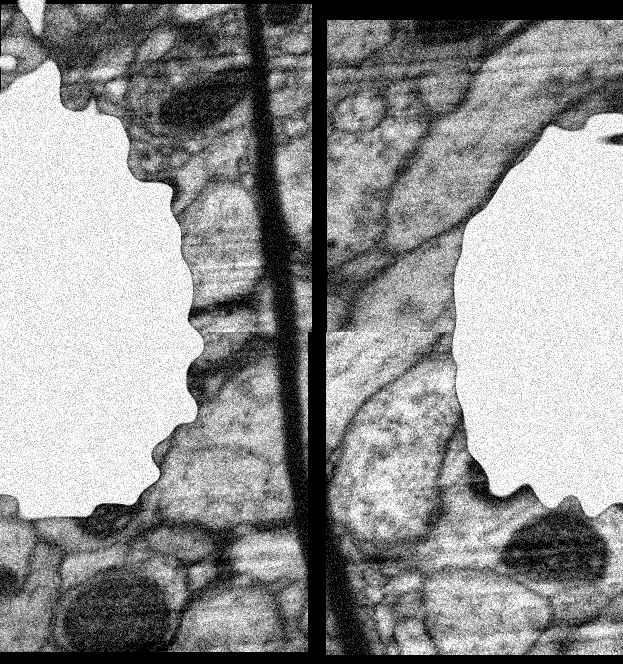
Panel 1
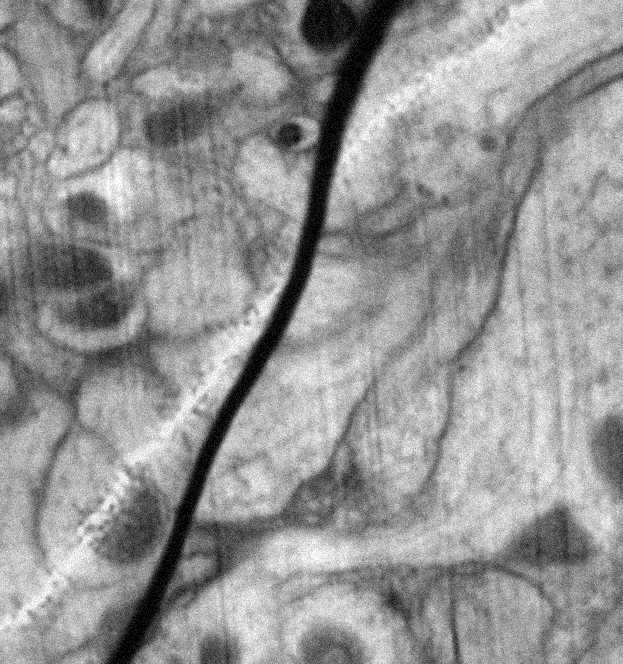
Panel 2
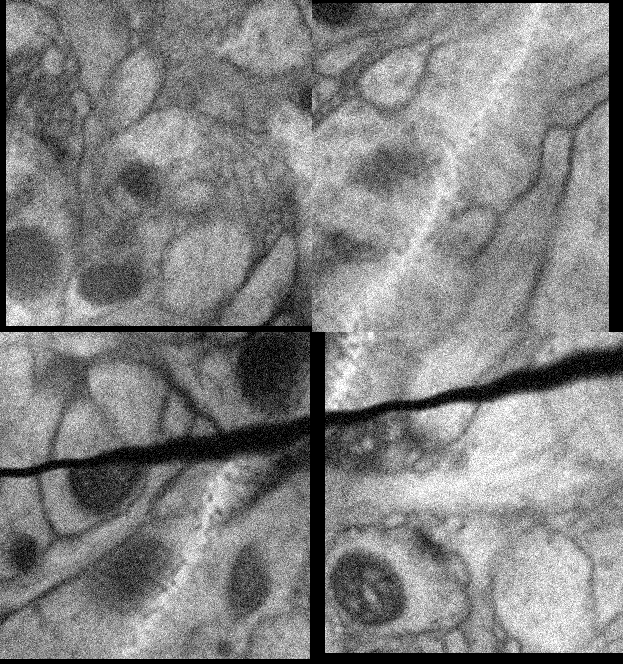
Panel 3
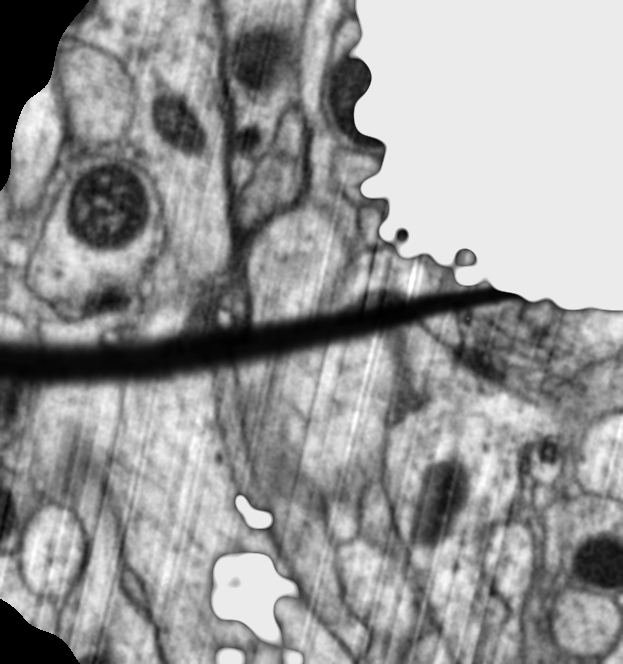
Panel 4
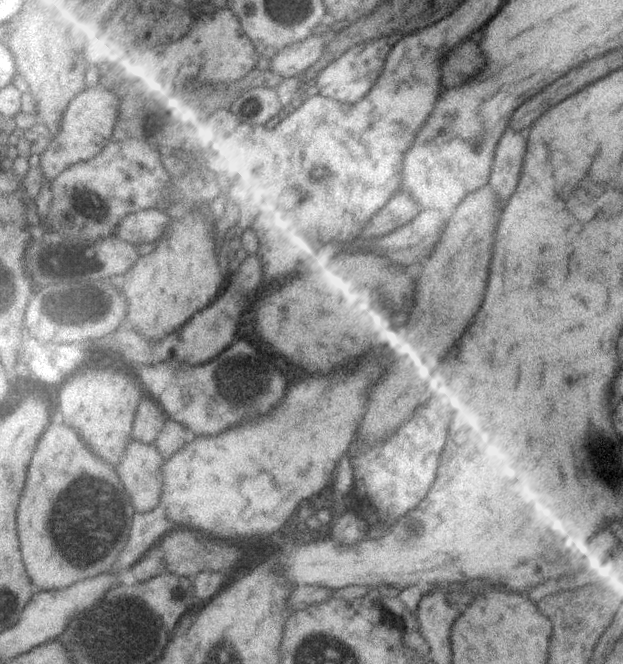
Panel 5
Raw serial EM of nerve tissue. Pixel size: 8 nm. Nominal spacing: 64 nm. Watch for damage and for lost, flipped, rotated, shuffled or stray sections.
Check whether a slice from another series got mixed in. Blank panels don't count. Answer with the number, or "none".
none

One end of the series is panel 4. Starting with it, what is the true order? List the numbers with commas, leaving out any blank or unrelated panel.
4, 3, 5, 2, 1

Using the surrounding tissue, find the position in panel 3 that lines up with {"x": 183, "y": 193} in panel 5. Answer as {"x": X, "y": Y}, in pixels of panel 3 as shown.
{"x": 222, "y": 162}

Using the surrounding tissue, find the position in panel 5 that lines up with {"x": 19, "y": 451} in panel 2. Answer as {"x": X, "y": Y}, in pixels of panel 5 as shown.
{"x": 2, "y": 440}

